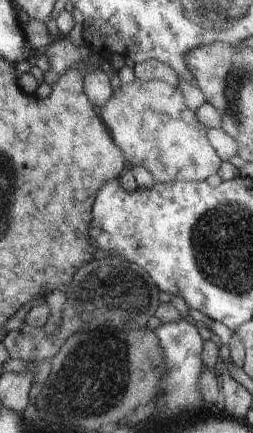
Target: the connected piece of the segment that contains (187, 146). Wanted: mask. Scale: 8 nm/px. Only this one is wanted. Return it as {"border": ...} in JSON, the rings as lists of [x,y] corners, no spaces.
{"border":[[[136,78],[132,83],[123,83],[121,88],[114,91],[113,96],[98,110],[112,132],[115,142],[123,149],[129,166],[146,167],[159,182],[203,182],[209,176],[218,174],[224,163],[207,138],[209,128],[199,122],[195,110],[190,110],[185,106],[185,96],[181,88],[173,86],[170,82],[164,80],[143,82]]]}

